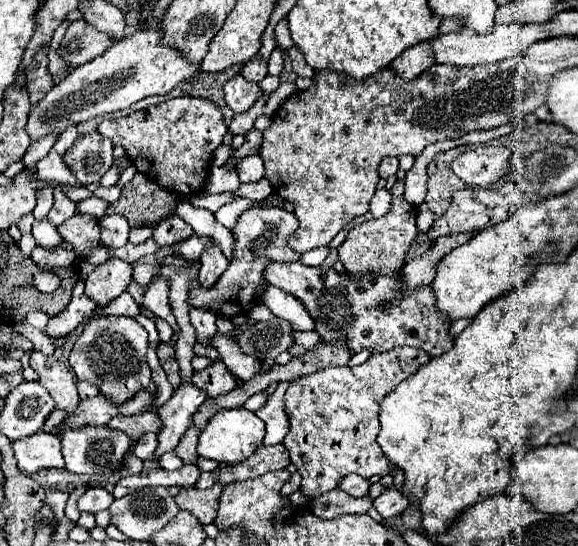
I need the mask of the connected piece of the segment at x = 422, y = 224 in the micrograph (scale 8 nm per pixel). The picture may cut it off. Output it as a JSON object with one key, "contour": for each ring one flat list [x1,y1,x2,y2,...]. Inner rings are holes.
{"contour":[[422,203,418,208,417,227,420,232,426,232,434,222,434,214]]}

